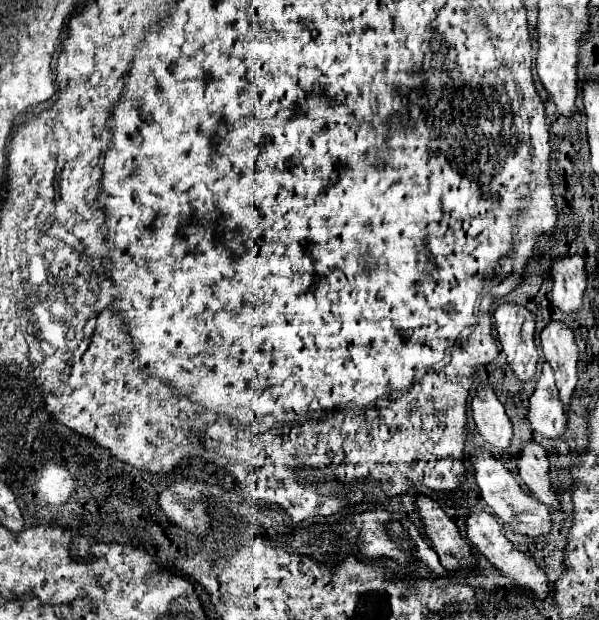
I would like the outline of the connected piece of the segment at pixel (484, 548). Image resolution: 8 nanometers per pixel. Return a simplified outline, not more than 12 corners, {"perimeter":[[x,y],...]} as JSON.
{"perimeter":[[486,510],[464,520],[470,544],[514,586],[546,598],[548,578]]}

